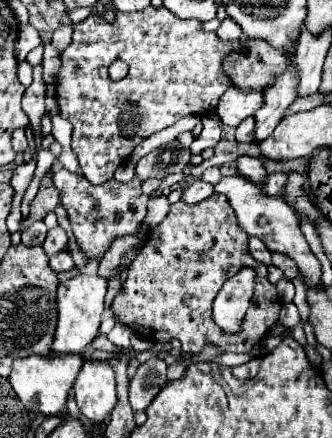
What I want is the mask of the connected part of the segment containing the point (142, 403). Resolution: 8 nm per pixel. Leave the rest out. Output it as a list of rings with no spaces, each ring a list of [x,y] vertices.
[[[157,353],[157,357],[141,363],[135,377],[129,385],[129,401],[135,411],[145,411],[149,403],[157,397],[157,393],[167,385],[167,363],[163,361],[163,355]]]

